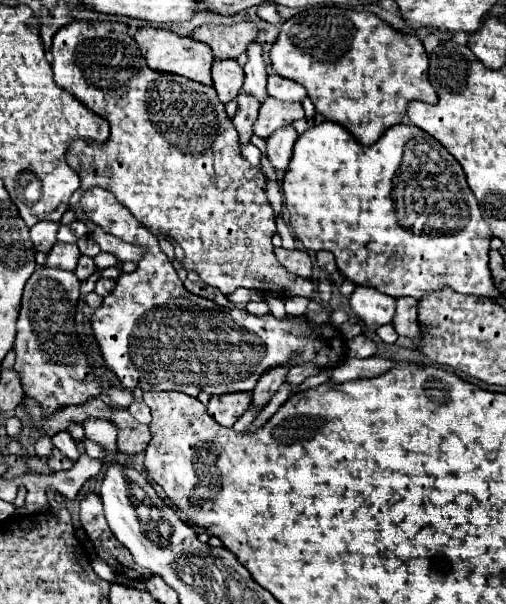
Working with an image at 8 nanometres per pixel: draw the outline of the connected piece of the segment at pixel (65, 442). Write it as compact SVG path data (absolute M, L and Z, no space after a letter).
M57 432L55 436L53 436L53 446L57 448L57 450L61 450L67 458L71 458L71 460L77 460L79 458L79 450L75 448L75 440L67 434L67 432Z

